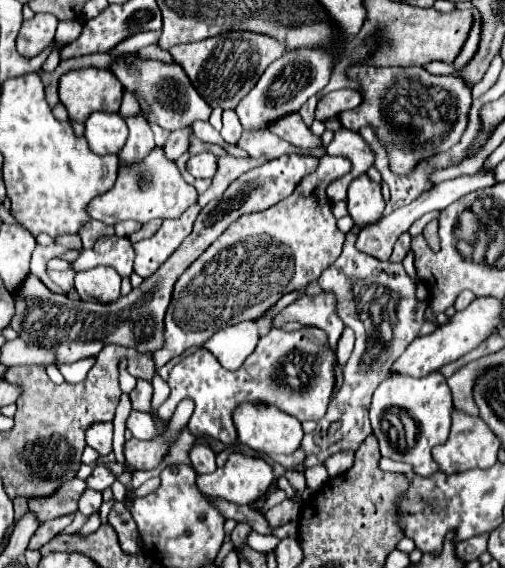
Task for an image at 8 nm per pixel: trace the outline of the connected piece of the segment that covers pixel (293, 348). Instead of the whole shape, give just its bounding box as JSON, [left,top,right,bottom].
[159,327,337,445]

